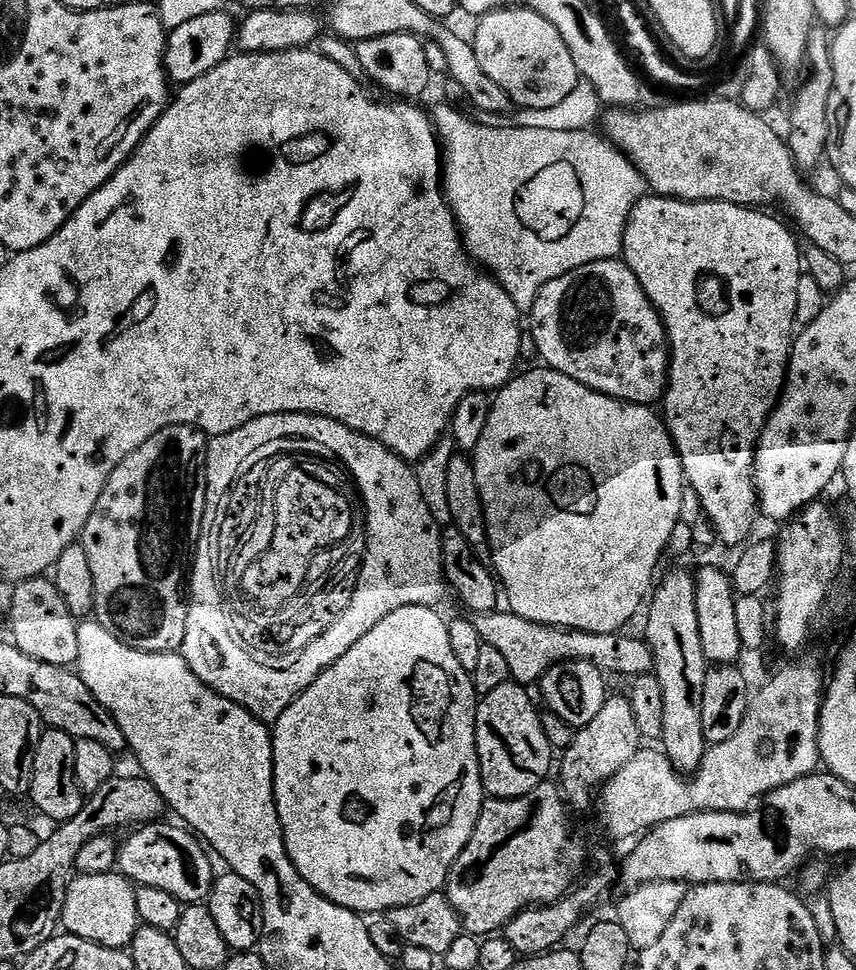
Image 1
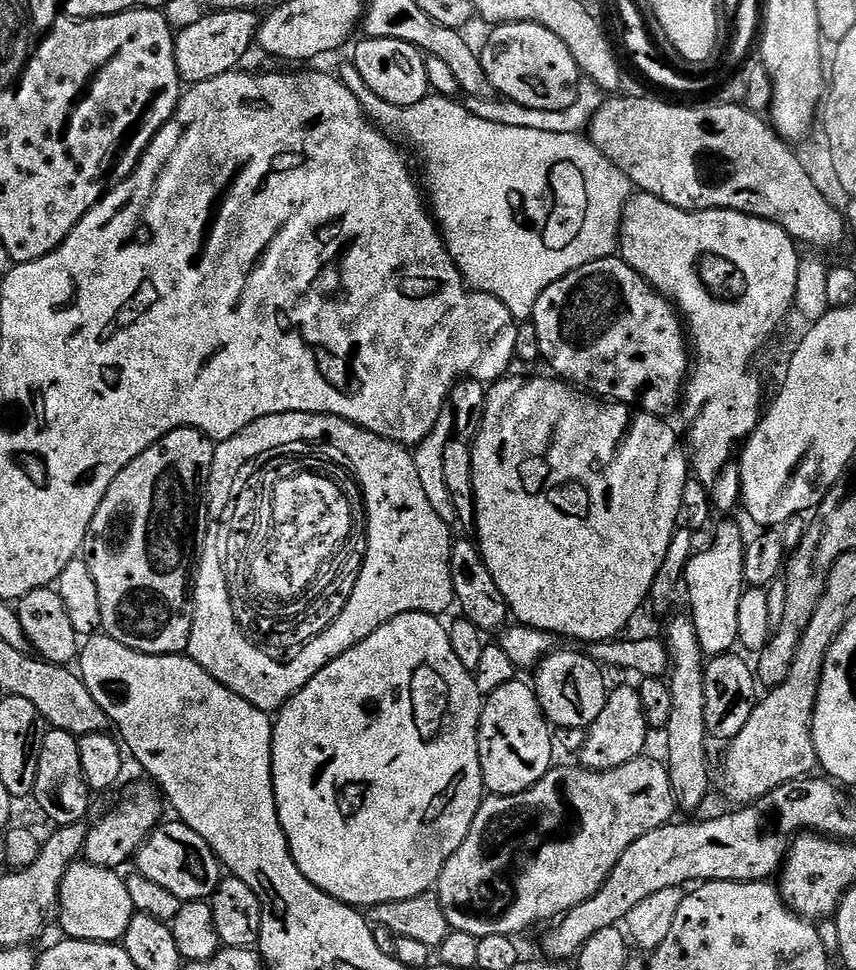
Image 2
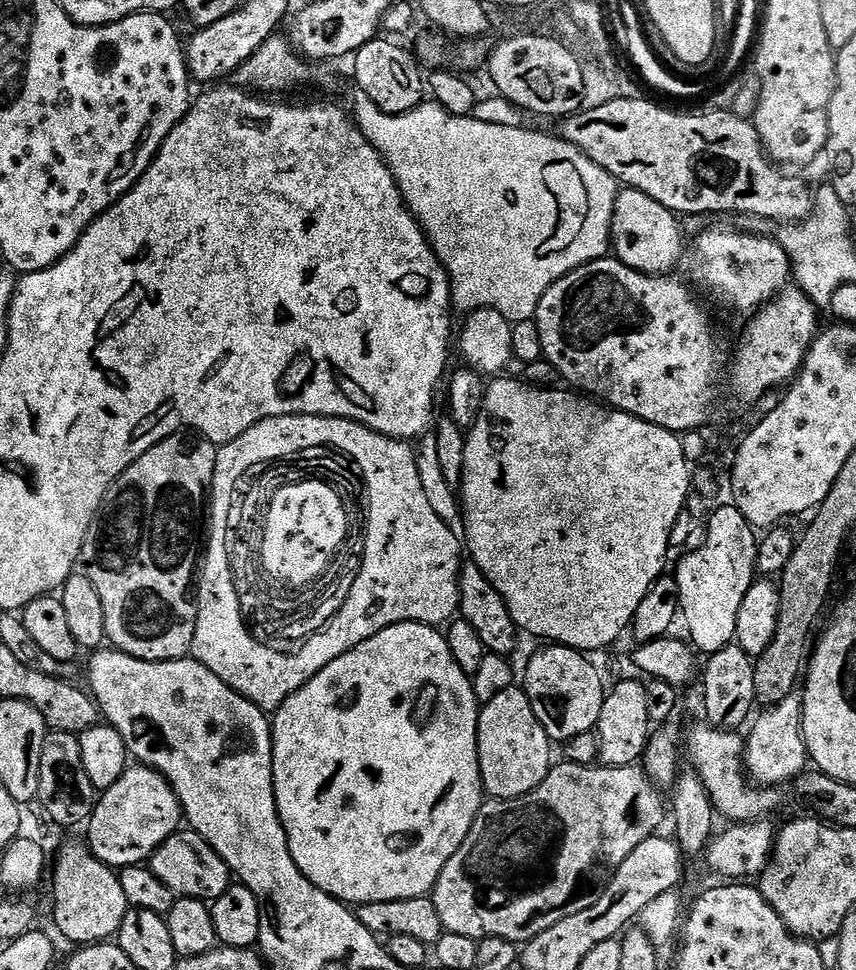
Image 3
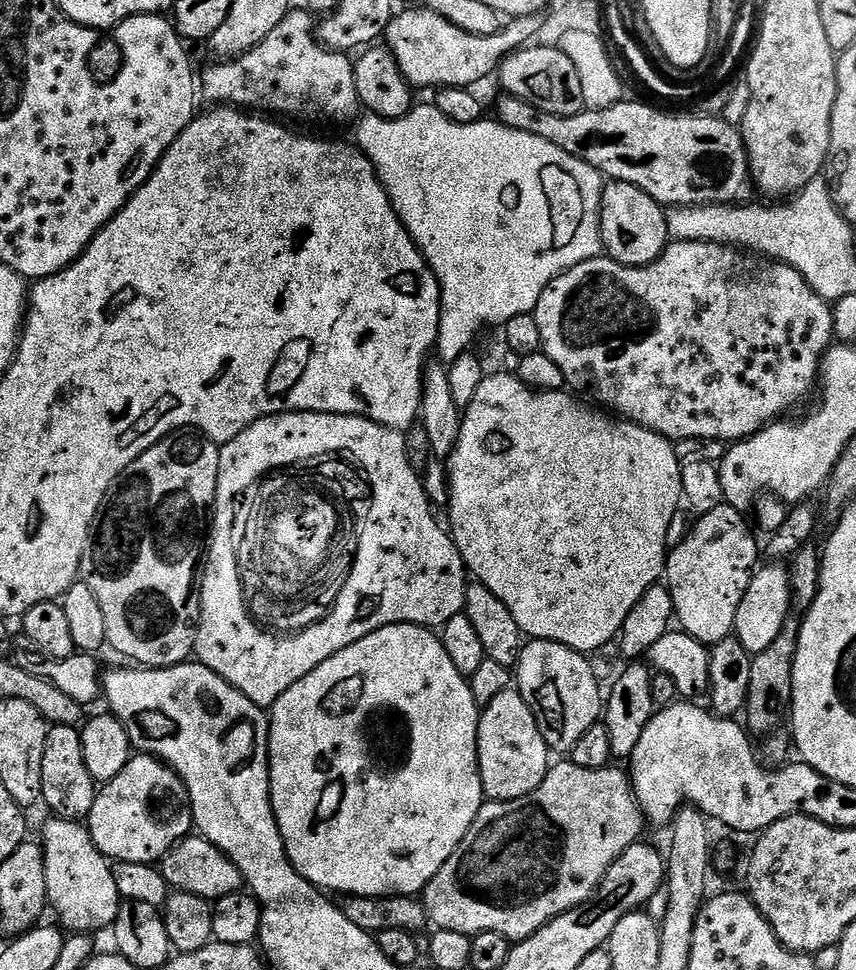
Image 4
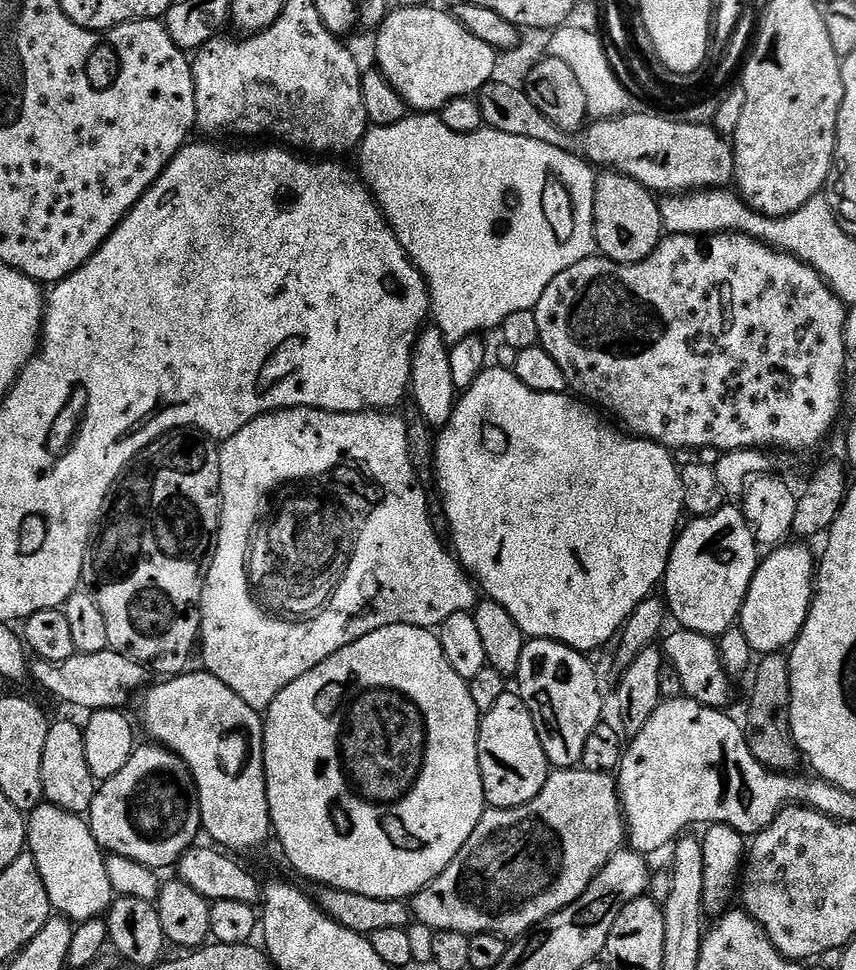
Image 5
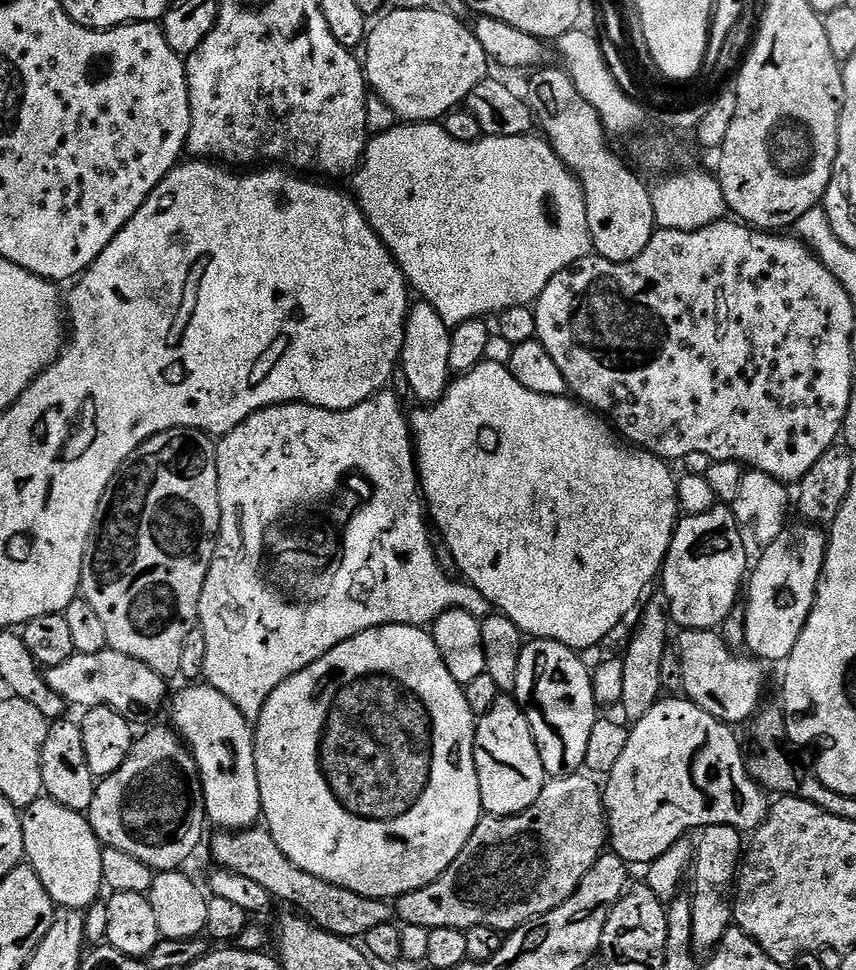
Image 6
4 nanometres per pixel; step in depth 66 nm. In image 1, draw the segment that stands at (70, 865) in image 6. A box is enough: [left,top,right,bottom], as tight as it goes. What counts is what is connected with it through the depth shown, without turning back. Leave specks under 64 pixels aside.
[62,870,142,949]

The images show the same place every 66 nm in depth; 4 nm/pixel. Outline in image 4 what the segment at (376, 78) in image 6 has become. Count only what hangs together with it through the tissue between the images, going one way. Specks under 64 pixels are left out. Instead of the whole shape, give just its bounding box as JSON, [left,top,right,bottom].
[384,6,546,88]

